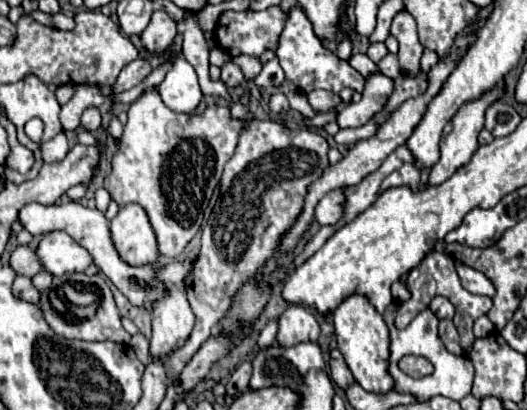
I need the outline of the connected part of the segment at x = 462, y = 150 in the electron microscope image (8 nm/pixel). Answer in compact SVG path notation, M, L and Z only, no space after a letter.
M496 85L492 91L484 93L480 99L468 101L466 105L462 105L462 109L452 117L452 121L442 131L442 139L440 139L440 161L430 169L428 185L440 185L440 183L444 183L448 177L452 177L456 173L456 169L460 169L462 165L466 165L470 161L470 157L478 149L478 133L484 127L484 111L486 111L486 107L490 103L494 103L496 99L500 99L502 93L504 93L504 85Z

